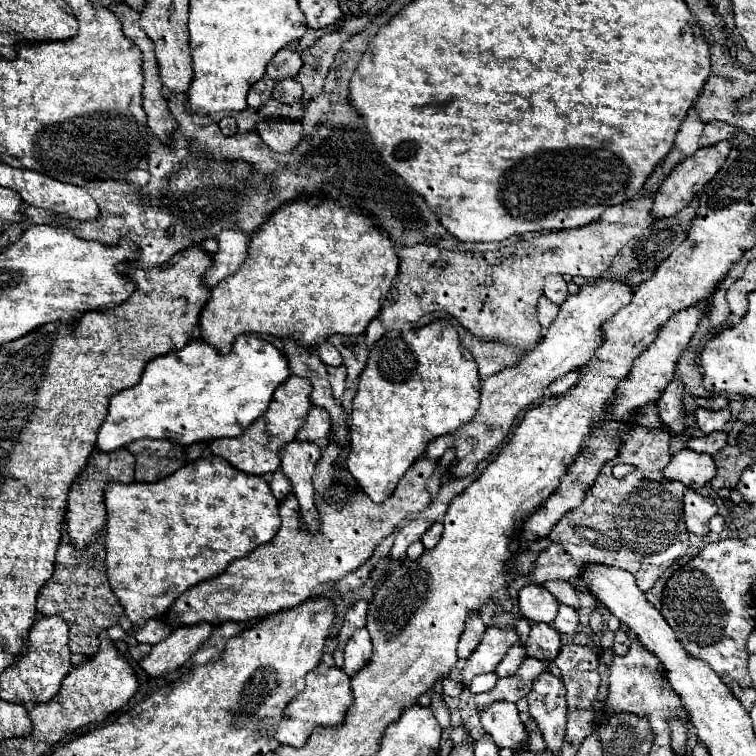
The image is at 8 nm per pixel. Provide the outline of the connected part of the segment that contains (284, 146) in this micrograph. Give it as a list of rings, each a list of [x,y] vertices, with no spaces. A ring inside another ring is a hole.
[[[278,122],[278,124],[258,124],[256,126],[260,138],[266,146],[280,154],[292,154],[294,148],[302,140],[302,124],[300,122]]]

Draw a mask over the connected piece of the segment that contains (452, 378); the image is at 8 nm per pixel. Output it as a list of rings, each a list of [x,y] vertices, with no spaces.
[[[436,320],[422,328],[412,328],[408,334],[386,332],[372,348],[368,366],[360,374],[358,390],[348,418],[350,426],[350,456],[346,470],[360,482],[364,492],[374,502],[384,502],[392,496],[398,480],[420,458],[430,440],[456,432],[476,416],[480,402],[480,378],[472,354],[460,346],[458,332],[448,320]]]

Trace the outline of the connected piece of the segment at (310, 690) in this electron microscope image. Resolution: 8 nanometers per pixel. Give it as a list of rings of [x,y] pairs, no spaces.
[[[332,648],[324,650],[324,656],[308,676],[306,676],[306,686],[304,690],[284,708],[282,722],[276,730],[276,740],[280,744],[288,744],[294,748],[304,746],[304,742],[310,738],[312,730],[316,726],[338,726],[344,722],[344,716],[352,704],[352,692],[350,692],[350,678],[342,668],[334,664],[332,658]]]

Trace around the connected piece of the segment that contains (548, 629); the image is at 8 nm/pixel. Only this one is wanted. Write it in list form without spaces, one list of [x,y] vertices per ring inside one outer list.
[[[532,624],[528,640],[524,644],[526,654],[538,660],[554,660],[560,650],[560,634],[550,624]]]

